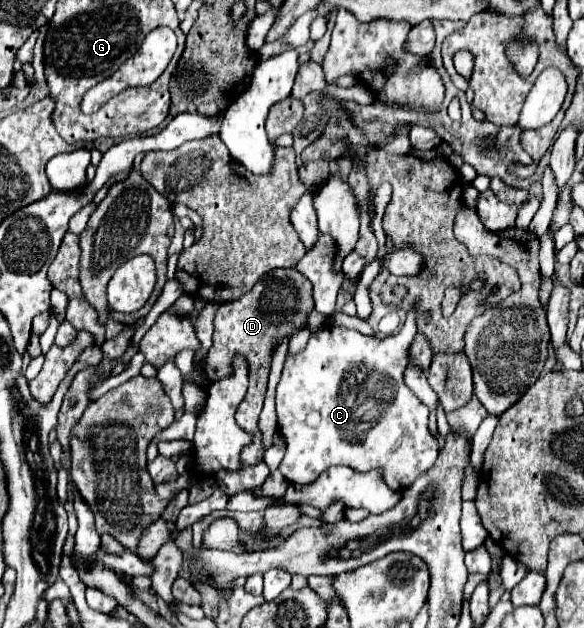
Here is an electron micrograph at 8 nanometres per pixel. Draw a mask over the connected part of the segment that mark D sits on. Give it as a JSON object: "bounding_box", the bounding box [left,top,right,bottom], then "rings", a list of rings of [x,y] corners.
{"bounding_box":[208,268,314,468],"rings":[[[276,268],[270,274],[260,276],[252,290],[248,290],[236,302],[220,304],[216,318],[214,318],[214,344],[208,352],[208,366],[216,370],[216,378],[228,378],[232,374],[232,360],[236,356],[244,356],[250,370],[250,386],[244,400],[238,404],[236,422],[242,430],[252,436],[252,442],[244,446],[240,464],[242,468],[256,466],[264,460],[264,446],[262,446],[262,430],[258,428],[258,418],[264,404],[266,382],[270,372],[270,362],[274,354],[274,346],[284,340],[292,338],[298,330],[308,324],[308,312],[314,308],[312,296],[312,282],[300,274],[296,268]]]}

